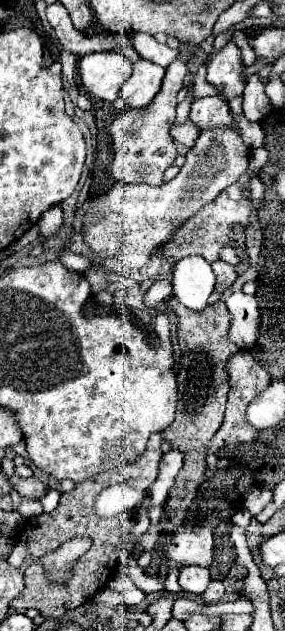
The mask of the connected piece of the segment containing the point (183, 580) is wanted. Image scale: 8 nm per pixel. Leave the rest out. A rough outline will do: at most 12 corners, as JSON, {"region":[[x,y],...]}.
{"region":[[183,567],[179,583],[187,593],[201,595],[211,581],[209,569]]}

